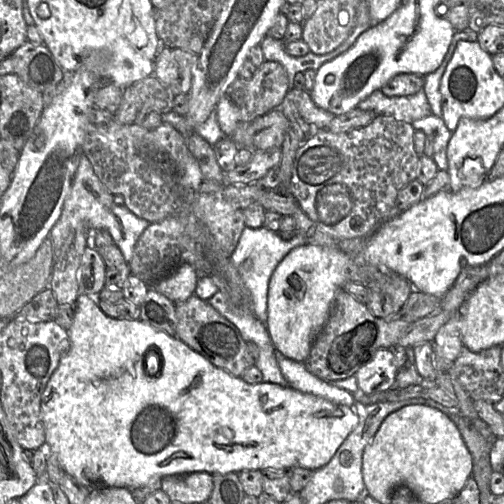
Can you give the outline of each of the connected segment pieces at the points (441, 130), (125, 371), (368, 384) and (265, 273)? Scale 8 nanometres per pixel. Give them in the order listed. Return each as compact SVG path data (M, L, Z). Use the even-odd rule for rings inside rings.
M433 114L412 123L414 130L423 131L427 138L432 138L434 144L433 159L439 170L448 170L447 147L452 132L447 128L443 119Z
M79 293L76 299L76 312L74 321L67 330L69 333L70 345L68 350L63 354L60 359L60 362L54 372L52 373L45 390L42 394L41 399L41 410L43 415L43 420L45 423L46 430L46 442L50 446L51 450L53 450L62 463L65 471L71 475L73 475L81 484L85 485L88 488L103 488L103 487L125 487L130 490L139 489L145 486L152 479L163 478L168 475L173 474L184 474L190 472L209 472L211 474L216 473L228 473L228 472L237 472L239 473L242 470L246 469L266 469L266 468L307 468L311 470L317 470L325 466L330 462L333 458L339 447L346 440L346 438L350 435L350 433L357 427L359 423L358 414L351 408L345 405L335 404L327 399L322 397L315 396L313 394L304 393L299 390L296 390L290 386L281 386L276 383L270 382L261 382L257 384L249 384L244 381L240 376L234 376L227 372L226 370L216 367L209 360L203 357L198 352L194 351L188 345L186 345L182 340L180 340L177 336L171 336L164 331L155 329L150 324L138 319L138 320L130 320L130 319L117 319L106 315L99 307L98 303L95 301L95 298L92 299L89 295ZM148 355L149 366L150 359L152 362L156 362L157 364L157 374L155 376L151 376L147 373L145 368L146 357Z
M381 349L355 375L360 391L374 394L395 386L398 371L394 349Z
M246 226L242 231L231 259L234 267L239 271L245 286L252 296L255 316L264 324L266 324L268 318L267 299L271 275L277 265L291 250L304 244L306 244L306 239L301 234L297 234L290 240L283 240L277 233L270 231L265 227L250 228ZM246 259L252 260L252 268L249 271L245 270L242 266Z

